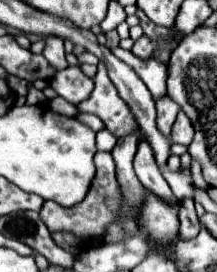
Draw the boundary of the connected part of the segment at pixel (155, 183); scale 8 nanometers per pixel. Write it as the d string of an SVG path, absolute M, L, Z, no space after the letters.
M146 138L140 140L138 144L138 152L134 156L134 172L138 176L138 180L152 192L160 194L160 198L168 198L168 202L174 202L176 204L176 198L170 190L170 186L166 184L166 180L162 178L162 172L158 170L156 166L156 160L154 160L154 152L148 144Z

